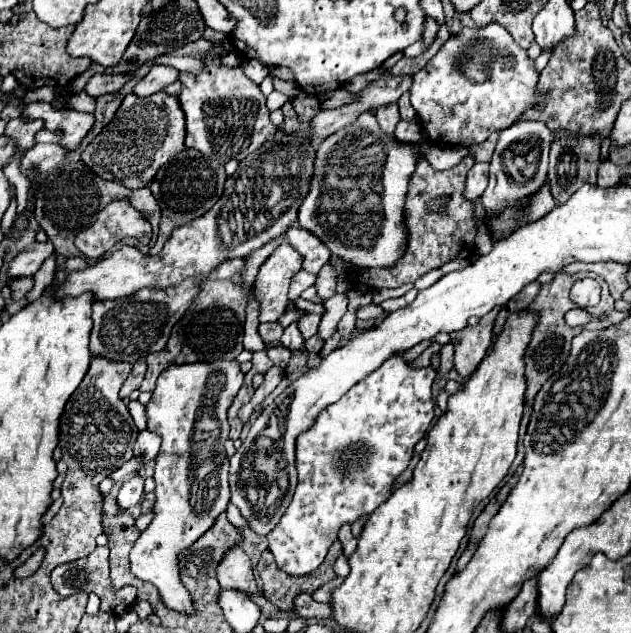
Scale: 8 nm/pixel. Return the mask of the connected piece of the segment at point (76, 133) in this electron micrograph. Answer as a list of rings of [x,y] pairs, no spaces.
[[[33,102],[23,108],[25,108],[25,114],[43,120],[45,130],[49,132],[59,130],[63,134],[59,140],[59,146],[67,146],[67,150],[75,150],[95,122],[93,114],[83,114],[75,110],[53,110],[51,104],[45,104],[45,102]]]

